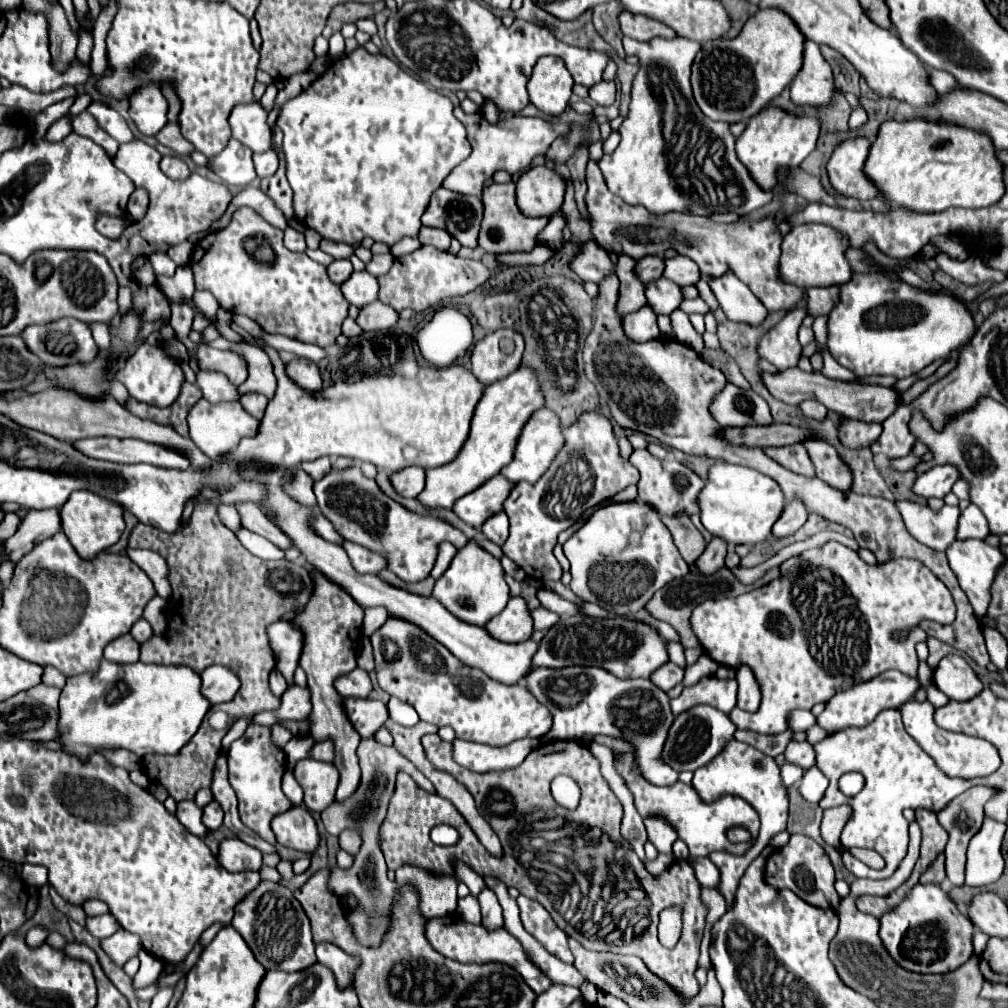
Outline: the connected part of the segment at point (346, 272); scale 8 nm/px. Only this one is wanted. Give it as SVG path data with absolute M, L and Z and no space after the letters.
M334 260L330 266L328 266L328 276L334 284L342 284L344 280L348 280L352 274L352 264L350 260Z

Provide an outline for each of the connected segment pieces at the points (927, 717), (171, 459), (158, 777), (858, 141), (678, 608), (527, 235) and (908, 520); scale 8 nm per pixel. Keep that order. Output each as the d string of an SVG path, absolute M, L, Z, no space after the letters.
M908 702L904 706L898 708L902 712L902 720L906 726L906 732L924 748L924 752L928 752L936 766L948 774L948 776L958 776L958 778L978 778L978 776L988 776L992 772L998 770L1000 766L1000 756L996 752L996 748L980 738L974 736L966 736L966 734L956 734L956 732L948 732L942 730L934 724L932 720L932 704L926 702Z
M86 438L72 444L84 456L116 462L116 464L152 464L152 466L168 468L168 470L186 470L190 466L182 454L162 448L158 444L148 444L134 438L128 438L128 440Z
M208 716L206 720L202 720L202 728L198 728L198 736L194 736L194 740L190 740L190 744L186 744L186 748L182 748L182 752L174 754L174 756L154 756L154 754L148 754L142 758L142 766L148 774L148 778L152 782L158 782L162 786L166 786L166 790L170 792L170 796L176 800L176 802L182 802L182 800L194 800L196 792L200 788L208 788L212 784L212 770L214 770L214 762L220 754L220 742L224 738L228 728L224 730L214 730L210 724L208 724Z
M854 138L842 142L830 162L828 162L828 176L832 186L844 194L858 200L872 200L878 196L878 188L874 188L872 180L864 174L864 162L870 152L872 142L866 138Z
M726 566L720 568L718 572L710 574L710 576L696 576L696 574L690 572L688 576L678 578L678 580L674 580L674 582L666 584L664 588L660 588L660 590L650 598L650 602L646 604L646 610L648 610L648 614L650 614L652 618L664 620L664 622L672 624L672 626L680 632L680 636L682 636L682 646L684 646L684 648L696 648L696 646L700 646L700 644L698 644L696 636L694 636L692 630L690 630L690 614L692 614L692 608L694 608L694 606L698 606L698 604L702 604L702 602L706 602L706 600L710 600L710 598L724 598L726 594L728 594L728 596L746 594L748 590L760 588L760 586L772 582L772 580L776 580L778 576L780 576L778 568L770 568L770 570L768 570L762 578L758 578L756 582L752 582L752 584L742 584L742 582L732 574L732 570L726 568Z
M514 182L508 184L490 184L484 188L482 204L484 204L484 216L480 224L480 236L478 244L488 254L502 254L502 252L530 252L534 248L534 240L538 232L548 224L548 218L528 218L524 216L516 206L516 194L514 194Z
M910 500L894 502L908 532L928 548L946 550L954 542L960 508L958 506L942 506L940 510L932 510L928 504L918 504Z

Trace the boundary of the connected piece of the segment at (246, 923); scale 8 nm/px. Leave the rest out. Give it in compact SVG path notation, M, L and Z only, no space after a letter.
M260 882L236 906L232 926L242 934L242 938L254 952L256 960L266 970L298 972L298 970L306 970L316 962L308 916L304 914L300 902L294 898L292 890L288 890L280 882Z

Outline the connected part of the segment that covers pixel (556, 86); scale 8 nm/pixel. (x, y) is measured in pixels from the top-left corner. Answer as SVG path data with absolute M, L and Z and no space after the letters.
M544 56L534 66L534 72L528 80L530 102L548 116L560 116L572 94L572 76L566 70L564 62L556 56Z

